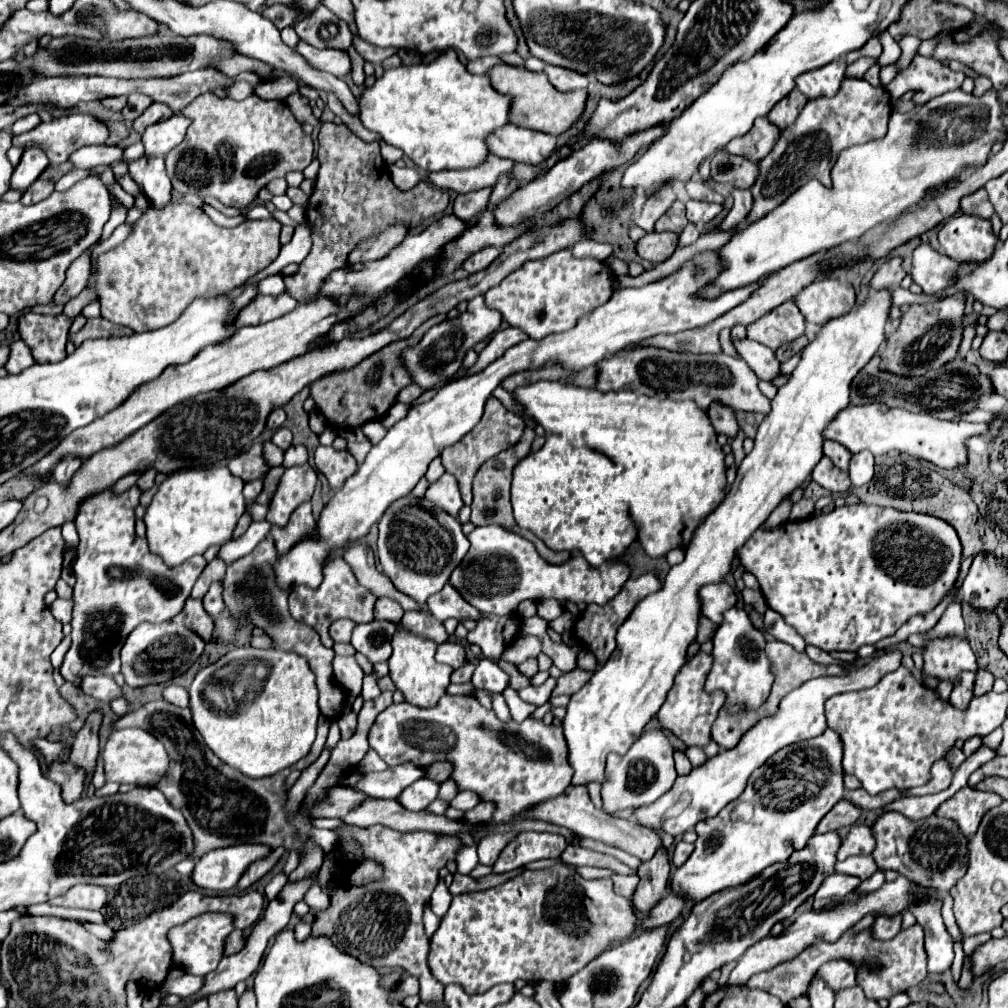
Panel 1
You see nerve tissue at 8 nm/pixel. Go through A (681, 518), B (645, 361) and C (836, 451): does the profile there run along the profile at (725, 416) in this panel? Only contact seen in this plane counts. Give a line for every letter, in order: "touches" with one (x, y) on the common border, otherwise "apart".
A: touches (711, 422)
B: touches (722, 403)
C: apart

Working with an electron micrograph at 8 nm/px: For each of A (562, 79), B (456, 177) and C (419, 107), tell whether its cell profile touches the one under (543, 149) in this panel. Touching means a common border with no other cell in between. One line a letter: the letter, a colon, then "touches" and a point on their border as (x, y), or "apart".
A: apart
B: touches (503, 157)
C: touches (491, 134)

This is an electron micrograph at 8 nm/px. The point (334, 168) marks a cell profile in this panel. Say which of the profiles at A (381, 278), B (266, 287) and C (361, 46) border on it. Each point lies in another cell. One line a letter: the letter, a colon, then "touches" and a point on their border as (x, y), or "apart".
A: touches (326, 278)
B: touches (284, 284)
C: apart

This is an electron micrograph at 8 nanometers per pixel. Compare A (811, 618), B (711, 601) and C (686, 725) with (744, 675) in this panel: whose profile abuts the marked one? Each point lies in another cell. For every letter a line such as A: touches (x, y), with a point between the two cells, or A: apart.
A: apart
B: touches (723, 614)
C: touches (717, 690)

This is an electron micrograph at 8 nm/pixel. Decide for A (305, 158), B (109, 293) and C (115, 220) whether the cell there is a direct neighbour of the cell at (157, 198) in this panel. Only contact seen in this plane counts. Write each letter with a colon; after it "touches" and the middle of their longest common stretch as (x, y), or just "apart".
A: touches (168, 175)
B: touches (161, 207)
C: apart

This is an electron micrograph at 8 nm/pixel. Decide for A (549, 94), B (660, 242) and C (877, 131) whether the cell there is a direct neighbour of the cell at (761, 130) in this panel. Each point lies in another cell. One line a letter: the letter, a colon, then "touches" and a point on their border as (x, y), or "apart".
A: apart
B: apart
C: touches (772, 147)

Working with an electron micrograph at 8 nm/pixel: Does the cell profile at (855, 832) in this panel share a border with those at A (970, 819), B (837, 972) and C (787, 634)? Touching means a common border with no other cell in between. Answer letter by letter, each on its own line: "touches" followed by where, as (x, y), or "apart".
A: apart
B: apart
C: apart

